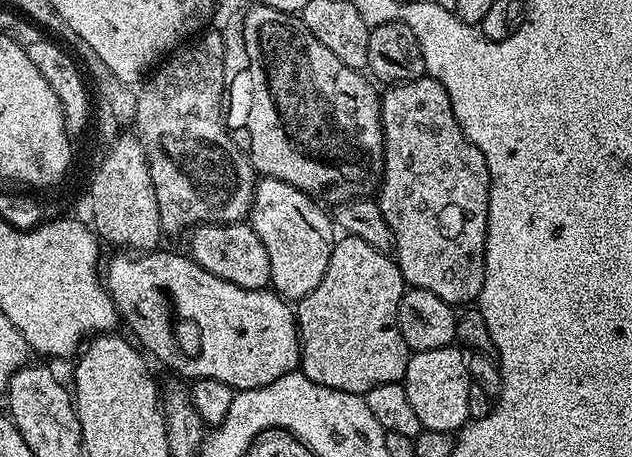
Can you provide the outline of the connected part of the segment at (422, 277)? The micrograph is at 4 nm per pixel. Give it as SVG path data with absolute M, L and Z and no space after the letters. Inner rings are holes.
M431 77L423 79L405 79L402 83L391 84L389 91L379 96L380 125L384 130L383 170L378 184L378 202L380 212L392 234L394 258L400 267L405 284L409 288L417 287L434 293L434 297L442 297L442 301L453 305L472 305L480 298L482 281L484 280L484 246L486 245L486 225L488 224L488 194L490 193L490 173L486 165L486 157L466 137L466 133L458 125L454 117L454 109L450 105L450 97L438 80Z

